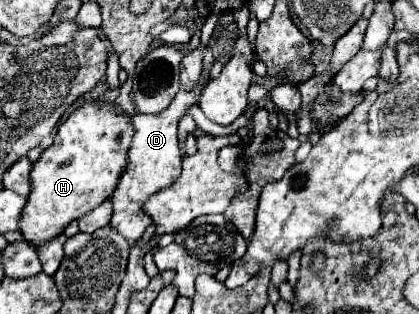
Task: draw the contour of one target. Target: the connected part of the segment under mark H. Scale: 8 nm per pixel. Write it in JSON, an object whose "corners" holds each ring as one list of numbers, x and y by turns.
{"corners":[[85,102,57,130,51,148,31,168,31,194,21,212,19,232,31,246,63,234,69,222,101,206,113,194,133,138,131,120,115,104]]}

